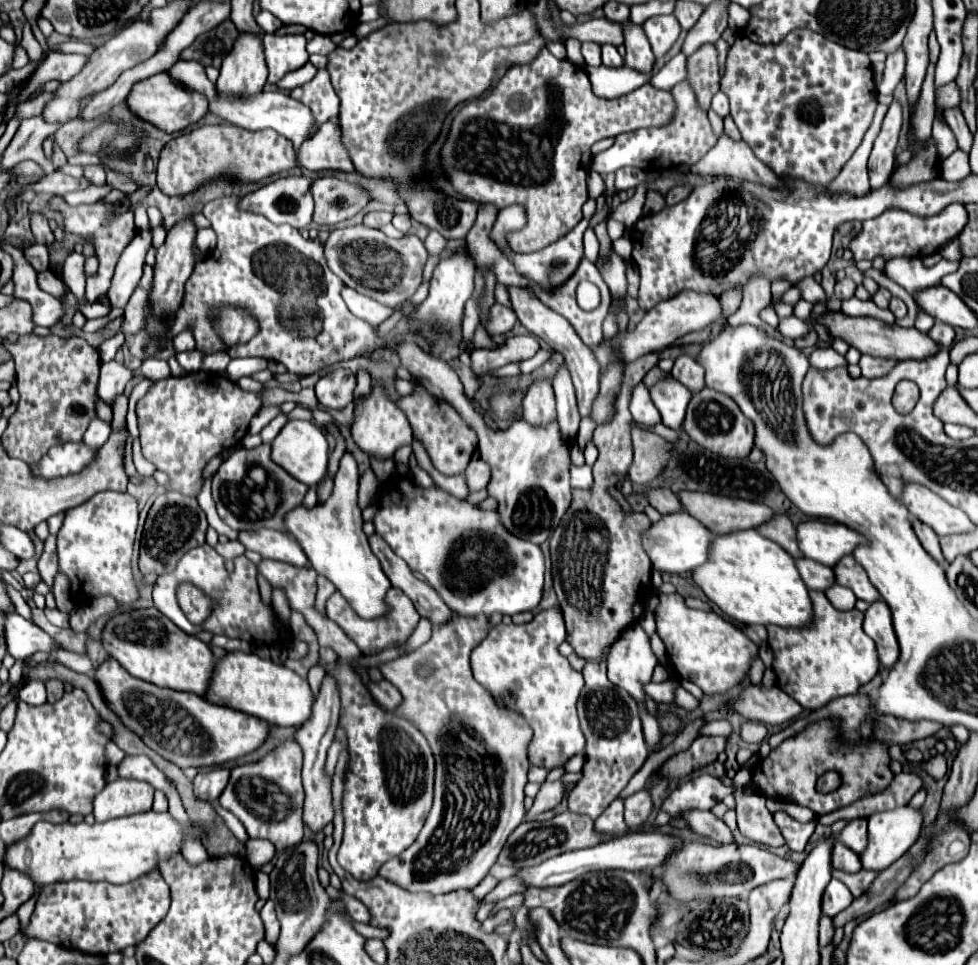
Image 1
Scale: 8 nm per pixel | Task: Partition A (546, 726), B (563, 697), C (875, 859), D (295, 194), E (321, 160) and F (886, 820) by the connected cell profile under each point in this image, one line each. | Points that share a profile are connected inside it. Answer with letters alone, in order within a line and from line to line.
A B
C F
D
E

